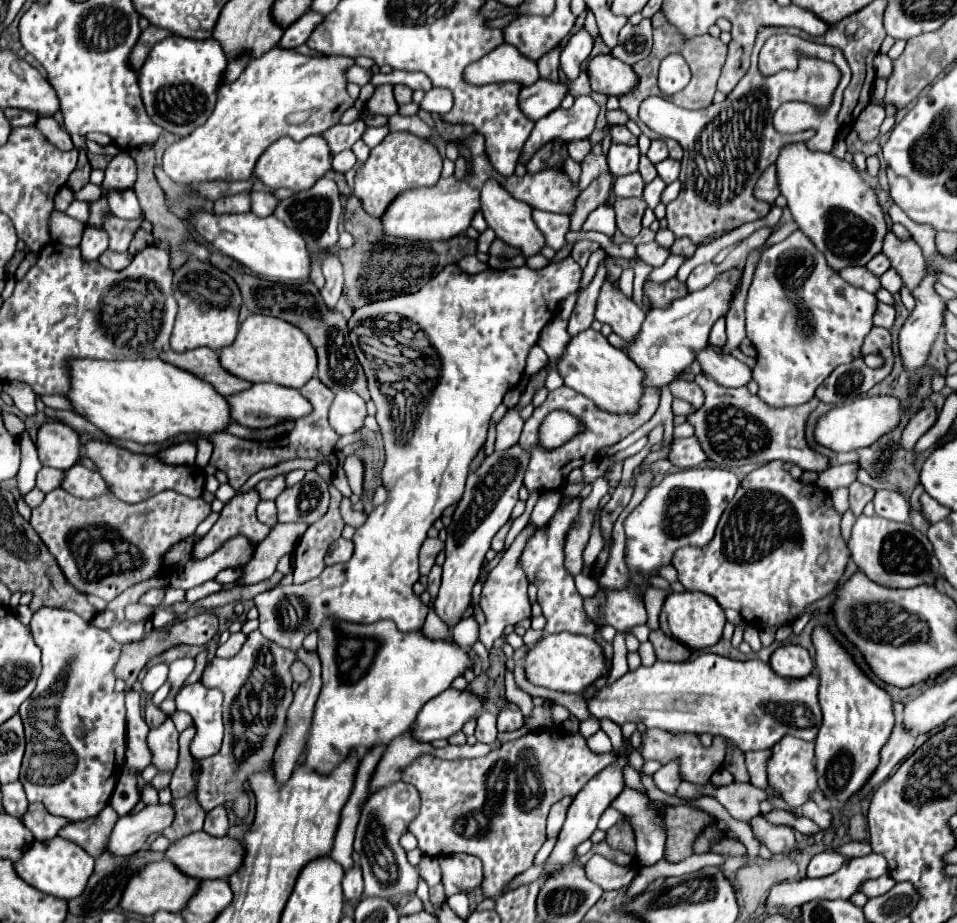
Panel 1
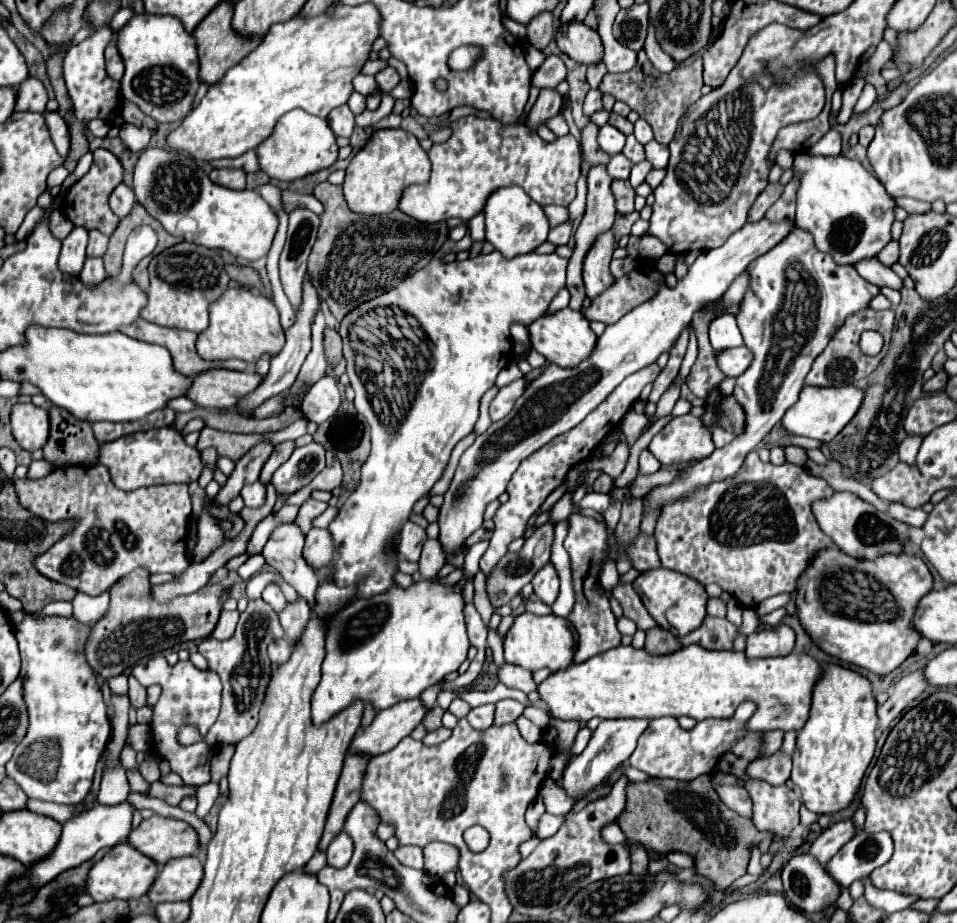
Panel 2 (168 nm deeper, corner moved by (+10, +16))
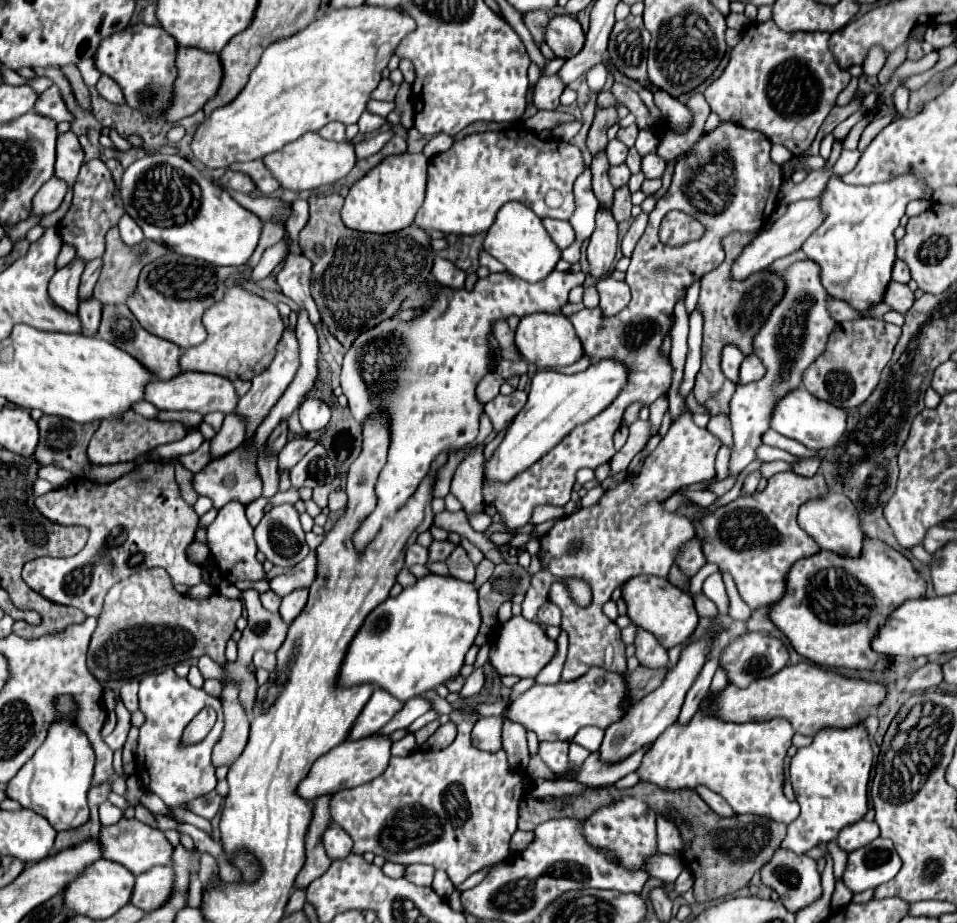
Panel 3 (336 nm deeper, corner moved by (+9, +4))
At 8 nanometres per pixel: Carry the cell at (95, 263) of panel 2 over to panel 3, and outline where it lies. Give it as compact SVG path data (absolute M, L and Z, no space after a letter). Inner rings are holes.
M90 296L90 300L80 300L78 316L82 320L82 326L86 328L86 334L94 336L98 332L98 324L102 318L102 304L94 296Z

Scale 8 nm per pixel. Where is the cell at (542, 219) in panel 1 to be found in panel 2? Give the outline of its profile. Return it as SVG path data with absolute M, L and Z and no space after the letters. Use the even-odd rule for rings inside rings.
M545 206L545 214L549 218L551 228L555 228L559 224L565 224L569 220L569 210L563 208L563 206Z

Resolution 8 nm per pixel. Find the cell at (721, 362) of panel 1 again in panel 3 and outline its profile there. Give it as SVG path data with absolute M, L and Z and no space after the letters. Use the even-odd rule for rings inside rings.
M748 354L740 366L740 376L738 376L738 384L748 384L754 380L760 380L764 376L764 366L758 360L758 356Z

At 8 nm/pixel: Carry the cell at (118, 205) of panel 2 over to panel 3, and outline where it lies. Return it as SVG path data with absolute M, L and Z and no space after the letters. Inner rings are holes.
M124 214L122 218L120 218L120 224L118 224L118 228L120 228L120 236L122 236L122 240L126 242L126 244L138 244L142 238L144 238L144 234L140 232L140 226L128 216L128 214Z

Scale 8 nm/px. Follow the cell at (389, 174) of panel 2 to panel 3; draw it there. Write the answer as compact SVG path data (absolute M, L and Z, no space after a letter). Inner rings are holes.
M392 154L364 174L348 192L342 206L342 222L360 232L398 232L414 222L414 216L424 202L428 158L424 154Z

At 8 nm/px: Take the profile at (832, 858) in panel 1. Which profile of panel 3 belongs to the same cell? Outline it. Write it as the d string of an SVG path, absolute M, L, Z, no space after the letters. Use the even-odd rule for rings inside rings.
M860 820L860 822L844 828L844 830L838 834L836 842L838 842L838 846L840 846L844 852L854 852L854 850L858 850L860 846L870 844L870 842L876 840L878 836L880 836L880 830L878 830L878 826L876 826L874 822L864 822L864 820Z

